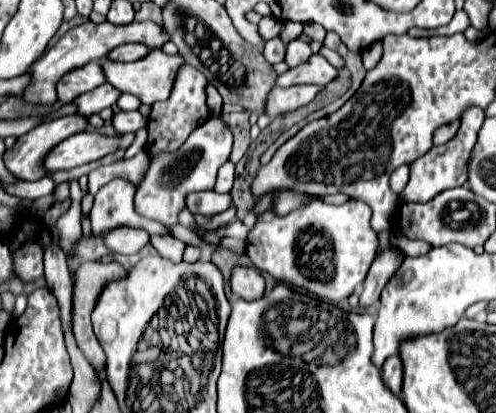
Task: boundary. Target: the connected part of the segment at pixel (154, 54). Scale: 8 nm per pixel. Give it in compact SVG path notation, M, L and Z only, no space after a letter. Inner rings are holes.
M154 49L146 57L142 57L138 61L132 61L132 63L114 63L114 61L104 59L104 73L106 73L108 83L112 83L118 91L132 93L142 103L152 105L156 101L164 101L164 99L170 97L176 73L182 65L184 65L184 59L180 55L168 55L162 49Z

